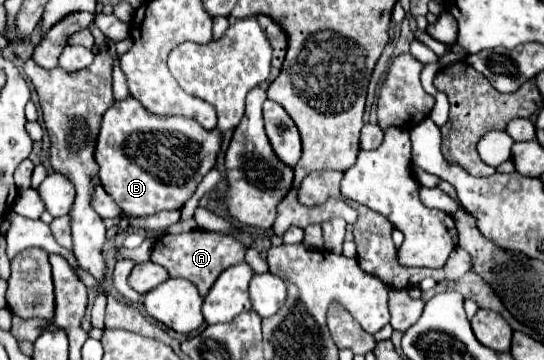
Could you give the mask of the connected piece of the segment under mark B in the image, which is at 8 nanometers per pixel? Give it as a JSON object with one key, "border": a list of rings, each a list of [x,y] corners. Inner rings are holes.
{"border":[[[131,96],[115,102],[103,114],[95,146],[99,180],[115,204],[131,216],[179,210],[215,164],[215,152],[221,146],[219,130],[205,130],[199,122],[185,116],[167,118],[168,123],[163,124],[163,116],[145,110]],[[193,146],[201,146],[201,160],[193,158]]]}

